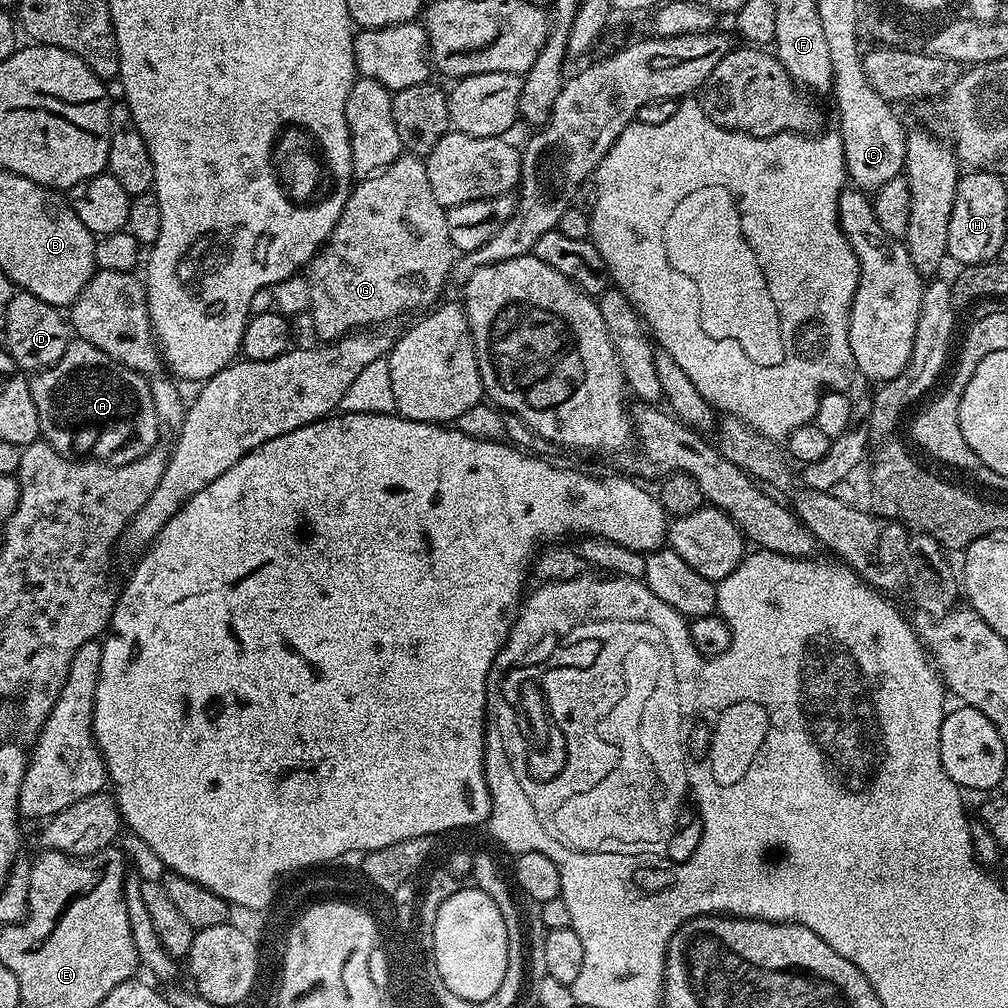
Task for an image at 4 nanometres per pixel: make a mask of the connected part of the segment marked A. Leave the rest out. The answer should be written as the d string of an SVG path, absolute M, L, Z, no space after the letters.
M79 338L73 339L66 346L66 354L62 354L54 366L44 368L31 377L28 389L38 414L40 436L63 456L91 458L102 464L134 462L157 447L159 440L156 439L162 432L148 383L141 373L114 362L110 354L102 354L98 346Z

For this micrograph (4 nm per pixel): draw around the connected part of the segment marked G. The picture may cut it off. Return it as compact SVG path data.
M401 154L381 172L363 177L349 192L346 206L324 247L306 268L312 324L321 336L319 339L339 340L361 328L396 322L407 312L431 309L441 299L440 291L452 275L454 249L446 226L447 217L446 209L434 198L434 190L430 190L430 178L426 178L426 166L421 157Z

